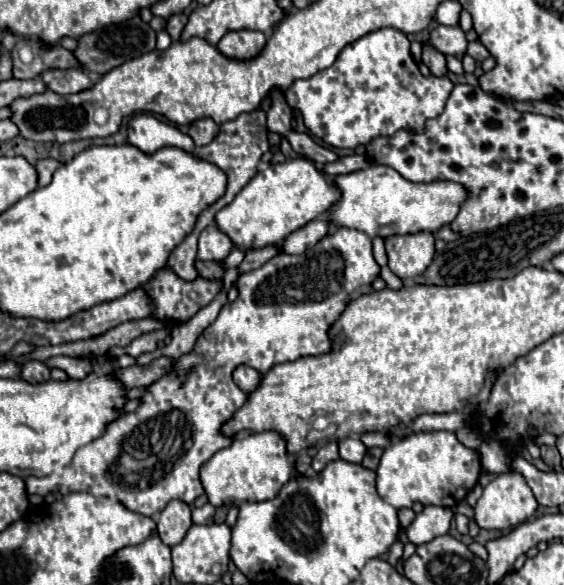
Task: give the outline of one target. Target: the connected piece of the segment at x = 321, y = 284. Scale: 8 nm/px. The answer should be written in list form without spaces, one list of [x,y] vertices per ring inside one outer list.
[[[330,228],[330,232],[308,252],[300,256],[280,254],[268,260],[268,264],[240,274],[236,280],[238,298],[232,304],[222,306],[218,318],[202,330],[192,352],[176,360],[172,372],[146,386],[146,392],[140,398],[140,406],[134,412],[108,422],[100,438],[82,446],[74,454],[72,462],[62,468],[60,478],[56,476],[58,492],[88,492],[92,496],[114,498],[130,512],[138,512],[150,518],[156,518],[156,514],[162,512],[170,500],[182,500],[186,504],[194,502],[194,498],[204,494],[198,478],[200,464],[232,442],[232,438],[220,434],[220,426],[248,398],[232,382],[232,368],[236,368],[236,364],[248,364],[250,368],[264,374],[276,364],[328,352],[328,328],[334,320],[340,318],[340,312],[344,312],[348,302],[372,290],[372,280],[378,274],[380,266],[372,256],[372,240],[364,236],[364,232],[348,228]]]

